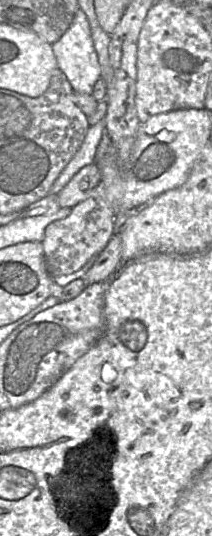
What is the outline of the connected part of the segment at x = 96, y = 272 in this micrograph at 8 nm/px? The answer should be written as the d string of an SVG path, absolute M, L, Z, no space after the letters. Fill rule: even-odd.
M116 231L96 258L93 266L82 278L85 287L86 285L105 281L114 272L121 258L121 247L121 238L118 231Z

